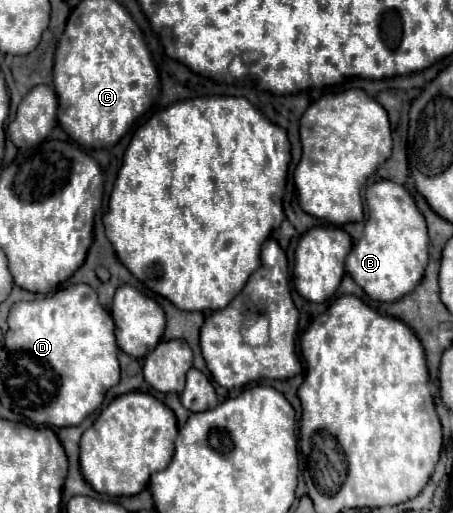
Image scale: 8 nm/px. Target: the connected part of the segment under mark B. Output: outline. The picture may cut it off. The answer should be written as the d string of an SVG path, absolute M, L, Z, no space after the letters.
M392 180L374 182L364 198L368 204L368 220L362 238L345 260L345 271L372 300L394 302L412 292L424 274L428 264L426 222L408 190Z

